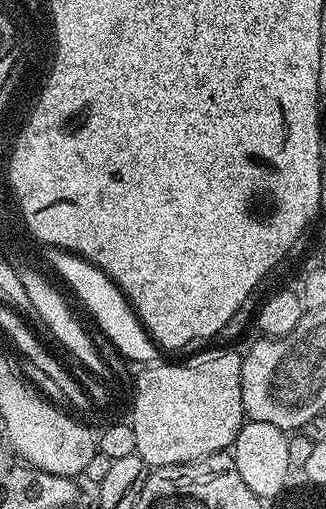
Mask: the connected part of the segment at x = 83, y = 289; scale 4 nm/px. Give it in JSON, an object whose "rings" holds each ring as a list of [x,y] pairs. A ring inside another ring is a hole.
{"rings":[[[55,253],[55,257],[48,259],[46,264],[51,269],[55,269],[71,287],[108,341],[125,358],[141,363],[140,365],[154,364],[160,358],[161,353],[158,346],[147,349],[147,345],[150,345],[152,340],[143,341],[143,337],[139,337],[139,328],[142,324],[136,317],[135,310],[129,310],[124,301],[119,301],[119,293],[115,293],[115,289],[111,289],[111,285],[107,285],[107,281],[103,281],[103,277],[99,277],[99,273],[91,273],[91,269],[87,269],[87,265],[79,265],[79,261],[71,261],[71,257],[59,257],[59,253]]]}

